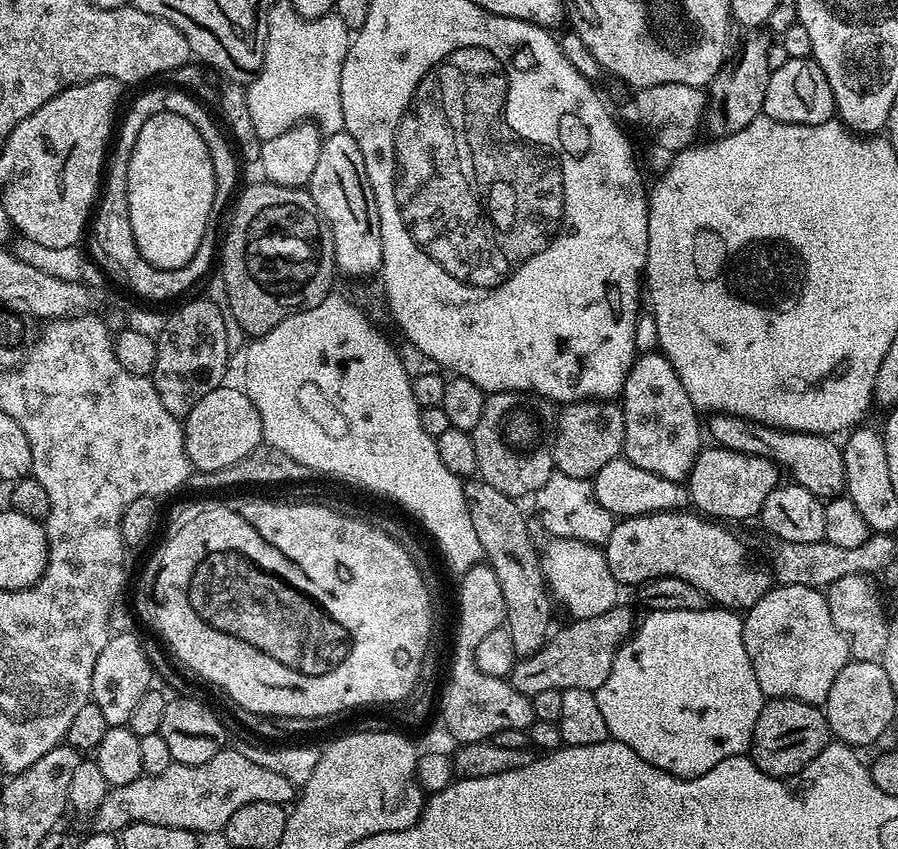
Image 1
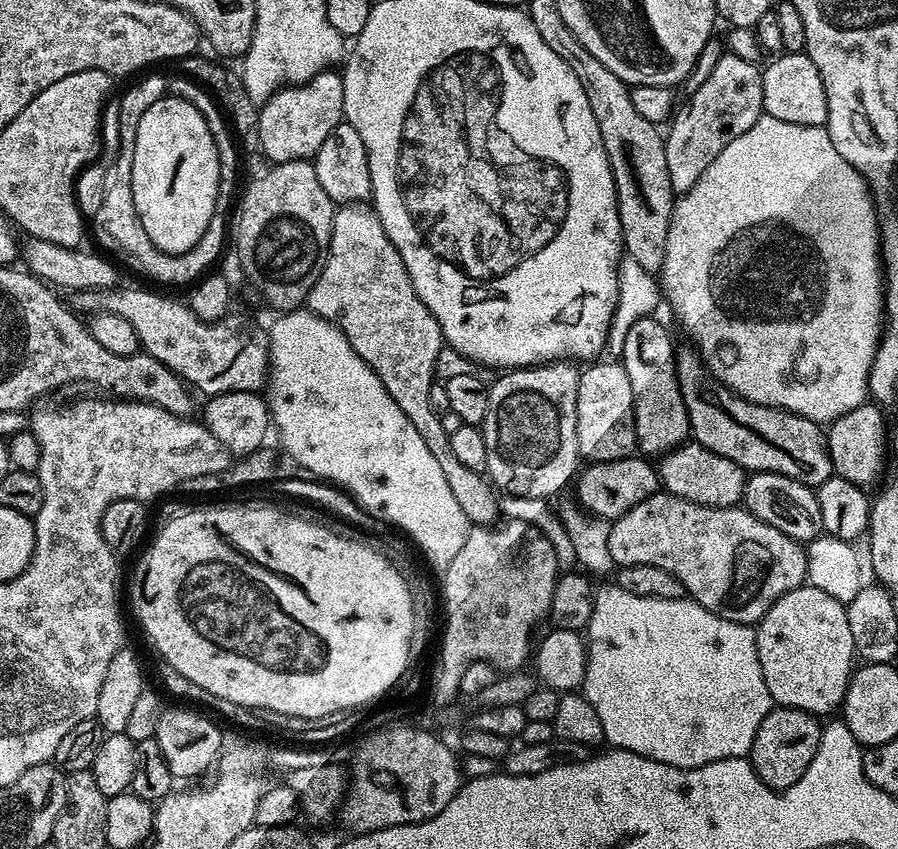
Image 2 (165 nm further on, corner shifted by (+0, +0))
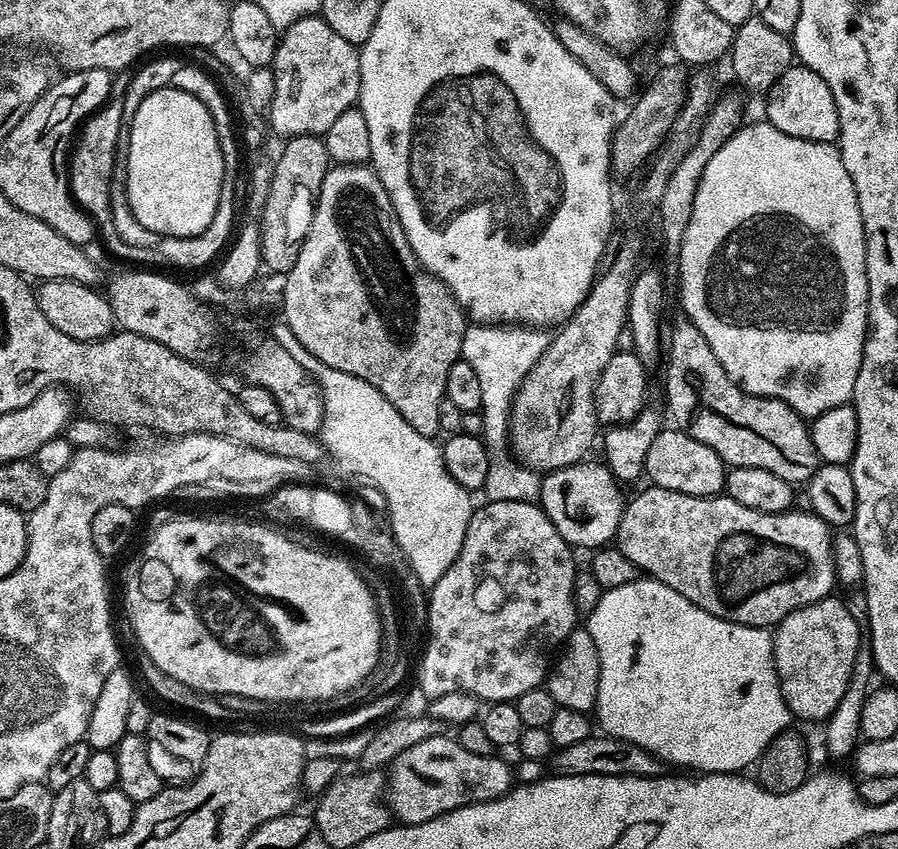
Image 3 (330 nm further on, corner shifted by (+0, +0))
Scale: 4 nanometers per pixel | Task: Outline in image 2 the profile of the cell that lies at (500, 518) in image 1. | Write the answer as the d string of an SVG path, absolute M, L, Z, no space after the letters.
M371 203L341 204L333 211L328 260L324 264L318 282L314 282L306 304L314 315L320 316L323 320L333 321L336 327L342 330L342 334L346 334L350 346L354 346L356 353L371 366L374 374L378 374L390 398L394 398L394 402L402 406L402 414L406 414L406 418L414 422L414 430L418 430L422 442L426 442L430 454L434 454L442 475L446 477L446 482L450 482L450 491L457 499L458 506L462 506L462 510L468 515L469 521L476 526L491 526L497 523L502 516L497 489L485 473L466 470L466 466L458 462L454 449L450 447L450 438L442 427L441 413L436 412L430 402L430 386L438 380L436 375L438 354L446 346L444 335L434 314L430 314L422 298L418 298L410 282L410 274L402 262L402 254L398 254L394 242L390 242Z

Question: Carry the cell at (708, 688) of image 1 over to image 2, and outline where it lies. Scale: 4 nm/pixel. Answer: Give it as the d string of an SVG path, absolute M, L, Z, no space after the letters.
M608 582L605 588L595 589L593 614L586 627L586 643L588 666L584 675L582 694L588 699L590 706L594 706L598 718L602 721L604 739L612 748L625 748L627 752L633 752L650 758L654 762L662 762L675 768L701 768L710 762L744 758L752 749L755 734L762 725L762 720L774 708L770 690L766 690L766 678L762 678L762 662L758 662L755 627L750 624L730 622L726 618L718 618L718 614L706 610L697 600L642 598L638 594L626 594L626 590L617 588L615 583Z

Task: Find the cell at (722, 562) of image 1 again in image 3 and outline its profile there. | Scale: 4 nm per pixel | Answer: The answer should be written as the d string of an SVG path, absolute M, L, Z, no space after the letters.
M648 486L645 492L625 503L614 544L645 577L670 586L670 590L678 590L678 594L690 598L694 606L735 624L772 630L786 614L829 599L836 584L833 529L811 510L796 511L766 514L742 506L742 502L734 502L734 498L726 494L691 496Z

